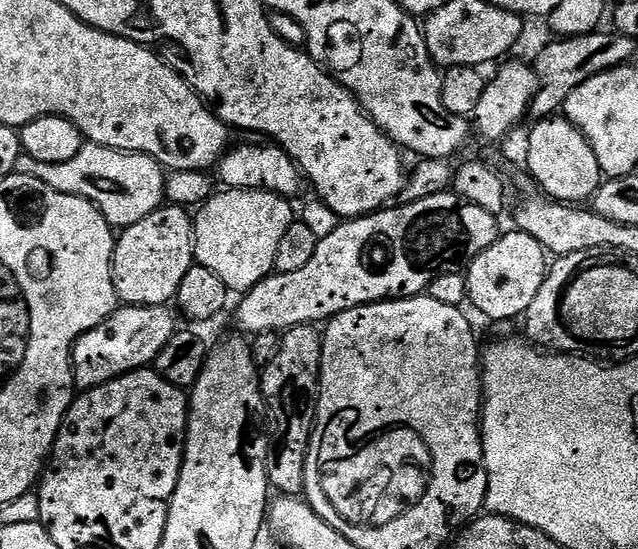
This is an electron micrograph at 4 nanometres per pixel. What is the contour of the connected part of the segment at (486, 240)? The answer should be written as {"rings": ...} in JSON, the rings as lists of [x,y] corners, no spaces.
{"rings":[[[452,192],[427,196],[418,202],[397,204],[392,208],[382,208],[376,214],[342,221],[335,232],[318,241],[315,256],[311,256],[305,267],[286,274],[274,272],[248,290],[238,301],[241,303],[237,306],[237,326],[246,330],[241,332],[249,336],[277,334],[296,326],[328,323],[330,318],[356,306],[424,295],[438,274],[460,274],[475,260],[475,256],[487,252],[499,236],[497,222],[498,215]]]}

